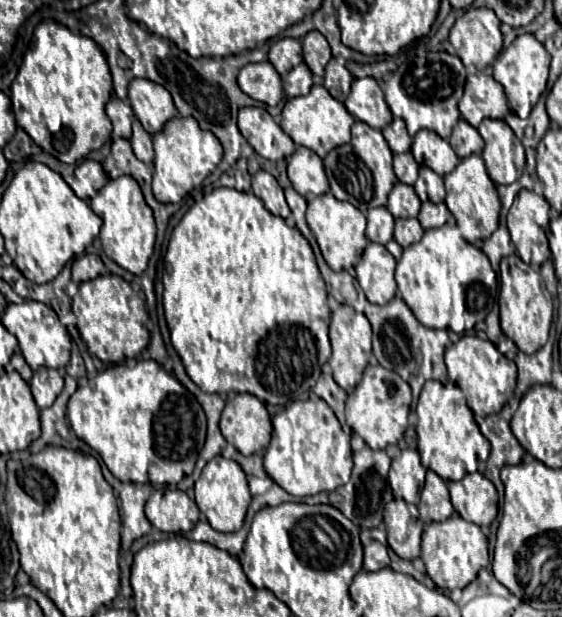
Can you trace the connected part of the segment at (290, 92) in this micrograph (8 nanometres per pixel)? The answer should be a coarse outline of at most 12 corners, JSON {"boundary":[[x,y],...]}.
{"boundary":[[305,63],[283,79],[287,97],[307,95],[313,75]]}

